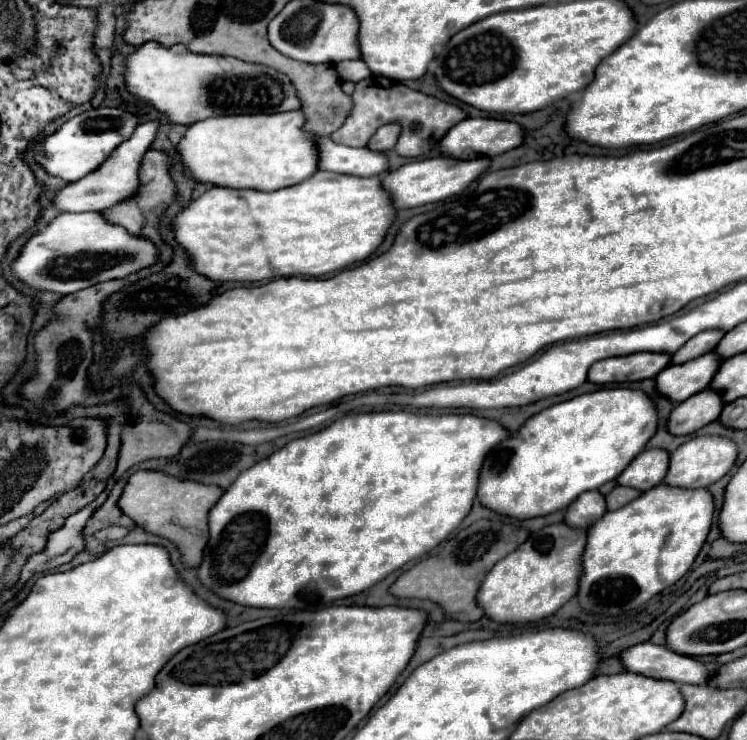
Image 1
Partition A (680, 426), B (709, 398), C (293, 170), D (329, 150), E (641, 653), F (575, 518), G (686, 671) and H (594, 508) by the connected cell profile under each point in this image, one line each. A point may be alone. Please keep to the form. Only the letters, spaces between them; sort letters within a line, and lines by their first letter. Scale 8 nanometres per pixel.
A B
C
D
E G
F H

